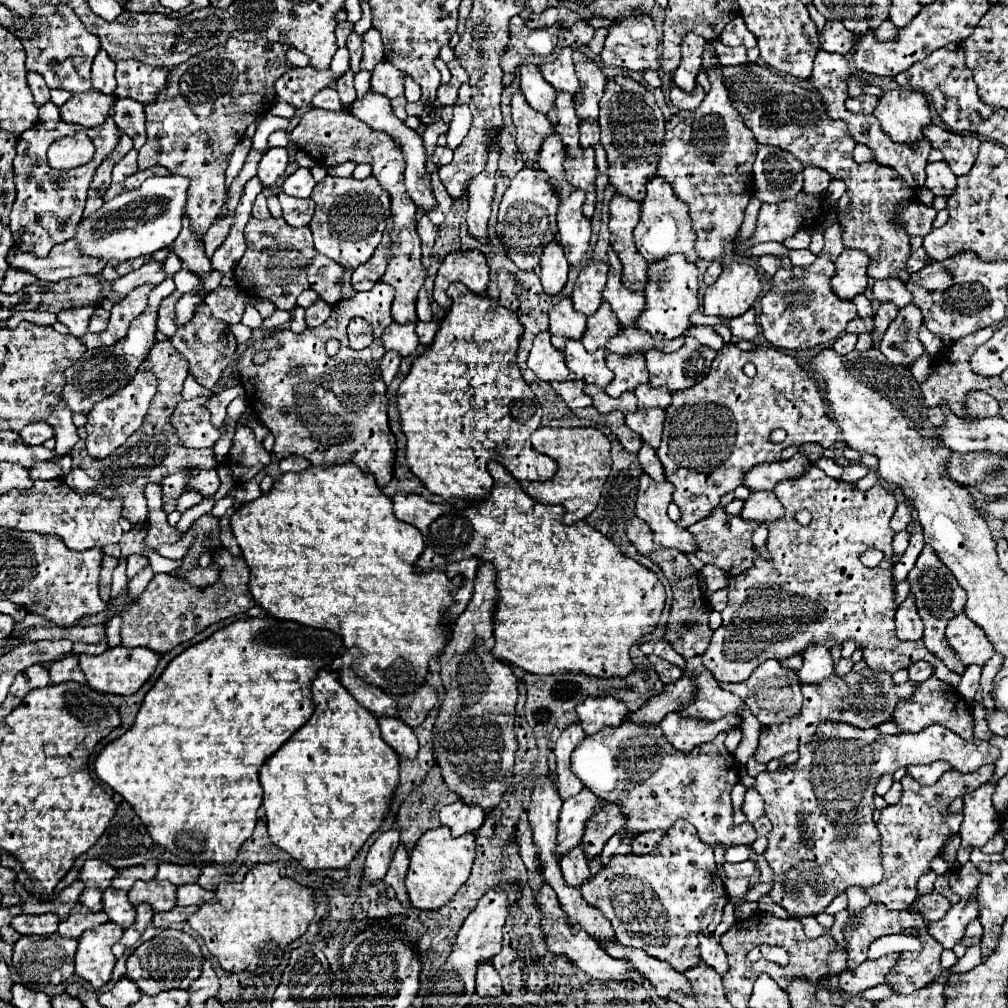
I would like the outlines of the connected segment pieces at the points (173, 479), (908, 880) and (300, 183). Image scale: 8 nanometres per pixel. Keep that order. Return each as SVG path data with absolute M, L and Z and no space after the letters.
M178 470L176 474L170 474L162 480L162 492L164 492L164 510L170 514L176 510L176 500L186 490L186 480L196 474L198 470Z
M986 764L976 772L962 774L958 770L948 770L942 774L942 780L938 780L932 786L920 786L914 778L904 776L902 778L902 798L898 804L886 806L882 810L882 816L878 820L878 832L882 840L882 864L884 864L884 878L872 888L866 888L864 892L872 898L872 902L880 902L890 910L906 910L914 898L918 896L916 882L922 874L930 870L932 858L940 856L944 844L950 840L950 836L958 834L962 816L942 816L942 810L954 800L963 797L966 792L976 790L984 782L988 782L994 774L994 766Z
M298 168L294 174L284 178L284 182L280 186L280 192L286 192L286 194L296 196L296 198L310 198L314 184L316 184L316 180L312 178L310 170Z

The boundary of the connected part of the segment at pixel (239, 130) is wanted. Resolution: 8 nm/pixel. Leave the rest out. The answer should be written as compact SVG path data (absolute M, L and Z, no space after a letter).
M228 38L228 42L218 44L202 54L192 56L184 64L178 64L170 78L166 80L166 90L158 94L156 102L146 106L146 130L148 140L138 152L138 166L140 170L150 166L166 166L170 174L180 174L190 180L188 200L186 200L186 216L190 218L190 228L198 236L204 238L206 230L214 224L216 216L220 214L224 200L226 200L226 166L230 162L230 154L234 146L244 136L246 128L258 120L260 114L268 112L268 98L274 104L274 82L290 68L286 62L288 46L280 42L270 42L266 38L254 42L240 42L236 38Z

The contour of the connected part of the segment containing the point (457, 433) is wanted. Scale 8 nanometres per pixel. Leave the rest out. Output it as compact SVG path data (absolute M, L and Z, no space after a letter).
M460 282L448 286L448 296L454 302L440 322L432 346L414 360L410 374L398 388L398 410L402 430L408 438L406 460L410 470L432 494L446 500L452 496L466 500L486 498L494 482L488 472L488 462L492 460L504 464L516 480L550 480L556 474L556 462L550 456L536 452L530 444L530 434L540 426L542 406L524 382L516 364L518 344L524 334L522 322L492 298L474 294Z

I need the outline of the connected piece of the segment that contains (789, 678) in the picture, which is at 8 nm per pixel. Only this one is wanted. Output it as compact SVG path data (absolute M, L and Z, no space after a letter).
M766 660L764 664L760 664L746 682L732 684L732 692L738 694L748 704L748 708L752 710L752 714L758 718L762 726L780 724L782 720L798 714L802 706L802 692L796 672L782 668L778 660Z

